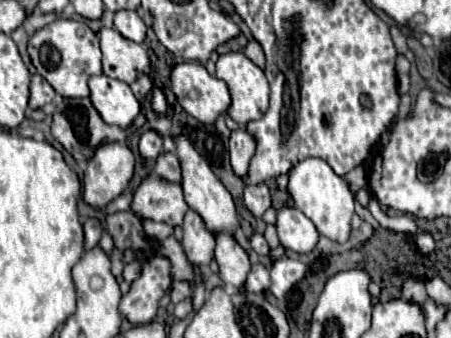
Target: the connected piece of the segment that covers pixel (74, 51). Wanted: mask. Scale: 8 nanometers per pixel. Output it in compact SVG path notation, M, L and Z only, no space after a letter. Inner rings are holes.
M57 19L49 25L45 25L43 29L35 31L29 39L27 45L29 57L37 69L37 73L49 81L49 85L63 97L87 97L89 95L89 87L87 87L87 79L91 75L99 75L101 73L101 49L99 49L99 39L95 35L95 31L91 31L91 27L83 21L75 21L75 19ZM43 43L51 43L59 53L61 53L61 63L53 69L47 69L41 63L39 57L39 49Z

